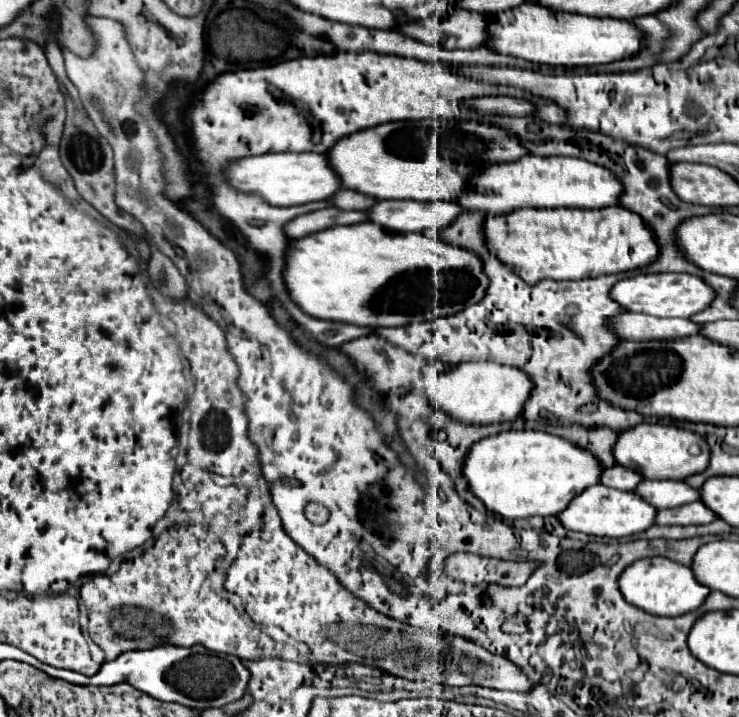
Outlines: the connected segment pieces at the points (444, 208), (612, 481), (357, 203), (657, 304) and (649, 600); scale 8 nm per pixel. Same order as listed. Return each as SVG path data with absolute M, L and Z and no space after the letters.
M378 201L370 211L370 221L388 231L442 231L462 213L462 205L454 201Z
M614 465L610 469L604 469L600 483L622 491L634 491L636 485L642 483L642 473L634 473L634 469L624 469L622 465Z
M342 189L338 191L338 195L334 195L334 199L330 199L336 207L340 209L356 209L356 211L366 211L370 209L370 205L374 205L374 201L378 199L372 199L372 197L366 197L364 193L358 193L358 191L352 191L352 189Z
M648 273L636 275L624 281L618 281L612 289L612 299L618 301L632 313L646 313L656 317L692 317L712 305L716 299L716 291L696 275L688 273Z
M650 557L650 559L634 561L620 575L620 591L628 603L636 605L638 609L644 609L646 613L660 617L678 617L692 613L704 603L704 599L710 593L706 585L700 585L696 581L692 567L680 565L666 557Z

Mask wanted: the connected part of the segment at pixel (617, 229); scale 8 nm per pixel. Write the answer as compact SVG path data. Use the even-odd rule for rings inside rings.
M604 207L604 209L516 209L508 215L488 217L484 223L484 235L496 257L510 265L526 283L538 283L540 279L586 279L608 273L622 273L648 267L660 255L656 237L648 223L630 209Z

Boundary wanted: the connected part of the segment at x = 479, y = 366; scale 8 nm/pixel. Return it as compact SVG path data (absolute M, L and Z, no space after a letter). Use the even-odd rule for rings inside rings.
M470 361L454 365L452 371L436 375L436 365L430 363L422 373L422 391L426 397L438 405L446 415L474 425L488 423L508 423L524 413L524 405L530 399L534 381L528 373L518 367L502 365L494 361Z

